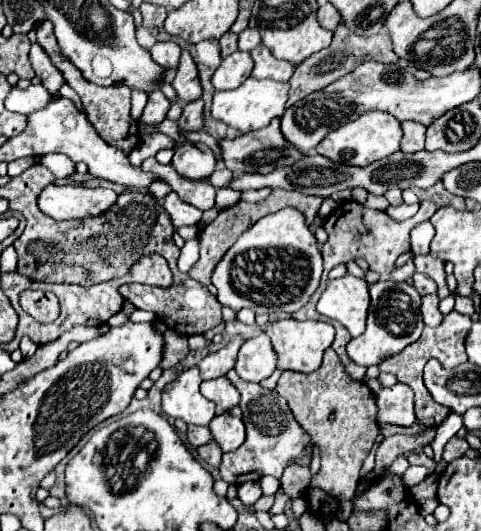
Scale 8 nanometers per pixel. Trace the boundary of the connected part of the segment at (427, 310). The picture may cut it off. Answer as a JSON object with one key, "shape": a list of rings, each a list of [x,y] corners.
{"shape":[[[424,295],[422,297],[422,305],[420,305],[420,313],[424,319],[424,325],[428,327],[436,327],[442,321],[442,313],[438,311],[438,295]]]}

